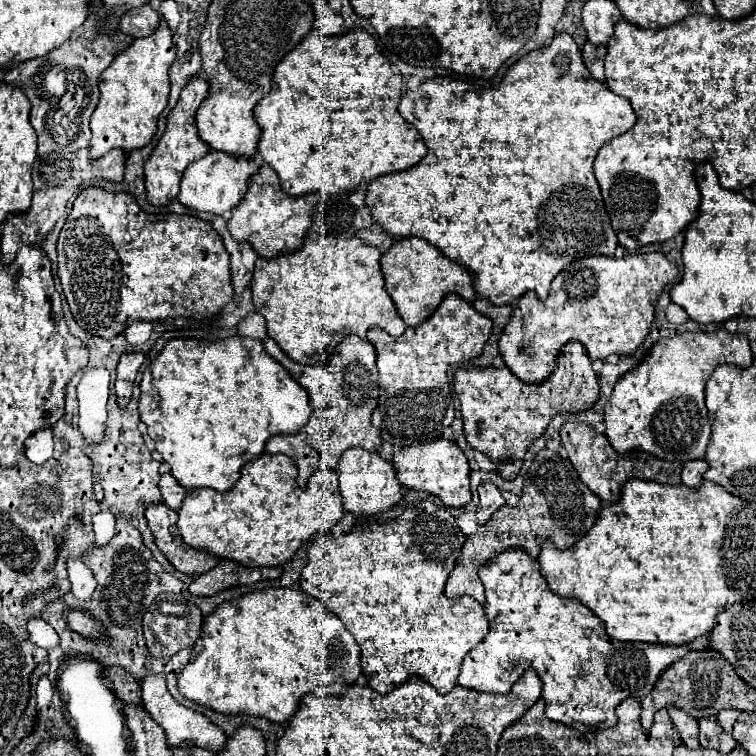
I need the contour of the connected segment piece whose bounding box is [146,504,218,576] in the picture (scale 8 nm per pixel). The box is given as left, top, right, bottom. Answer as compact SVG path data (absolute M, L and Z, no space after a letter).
M154 504L146 510L148 528L154 534L154 544L166 556L166 560L182 574L198 576L212 570L218 564L218 558L208 552L192 550L184 544L178 532L178 512L168 508L166 504Z

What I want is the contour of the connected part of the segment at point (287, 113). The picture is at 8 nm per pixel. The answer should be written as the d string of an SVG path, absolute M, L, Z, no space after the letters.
M315 28L276 66L272 90L256 104L254 118L262 128L260 156L276 170L288 196L317 193L321 196L352 192L362 180L402 172L426 156L426 144L398 112L402 76L390 70L388 58L376 48L366 30L350 30L342 36L324 36Z

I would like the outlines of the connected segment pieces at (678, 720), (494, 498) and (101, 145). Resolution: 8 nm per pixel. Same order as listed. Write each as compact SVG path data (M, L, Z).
M674 706L668 708L668 714L670 714L670 722L678 730L684 746L696 748L698 746L698 722L692 716L688 716L686 712L682 712L680 708L674 708Z
M492 482L480 484L478 494L480 494L480 504L478 504L480 512L488 512L488 516L492 516L502 506L502 494Z
M160 20L158 30L148 38L136 38L134 44L120 52L110 68L100 76L100 104L96 106L90 128L90 160L104 156L106 152L120 148L122 152L132 152L148 146L158 132L158 116L168 104L170 80L168 66L176 60L176 46L172 42L172 32L166 20Z

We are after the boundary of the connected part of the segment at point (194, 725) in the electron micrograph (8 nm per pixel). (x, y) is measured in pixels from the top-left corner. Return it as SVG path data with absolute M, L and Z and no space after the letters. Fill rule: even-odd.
M152 674L146 680L140 682L142 684L142 698L144 698L144 708L148 710L148 714L164 728L168 744L174 748L186 748L186 746L200 746L204 750L212 750L212 752L220 752L226 744L226 734L212 724L204 714L198 714L182 704L178 704L172 694L166 688L166 678L162 674Z

